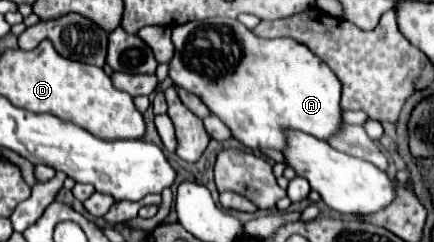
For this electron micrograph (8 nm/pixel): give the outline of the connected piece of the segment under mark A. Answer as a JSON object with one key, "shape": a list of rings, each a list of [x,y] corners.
{"shape":[[[208,18],[208,20],[202,20],[202,22],[188,22],[188,24],[178,24],[172,28],[172,42],[174,42],[174,58],[170,60],[170,78],[176,86],[182,86],[184,90],[196,94],[208,108],[212,114],[216,114],[230,130],[232,130],[232,136],[236,140],[240,140],[244,146],[248,148],[262,148],[262,146],[270,146],[270,148],[276,148],[276,150],[282,150],[286,146],[286,136],[284,136],[284,128],[292,128],[292,130],[300,130],[300,132],[308,132],[320,140],[328,140],[342,124],[342,110],[340,110],[340,80],[334,76],[334,72],[320,60],[316,58],[316,54],[292,40],[292,38],[274,38],[274,40],[268,40],[268,38],[258,38],[252,34],[252,30],[248,30],[244,24],[240,24],[238,20],[230,20],[230,18]]]}

